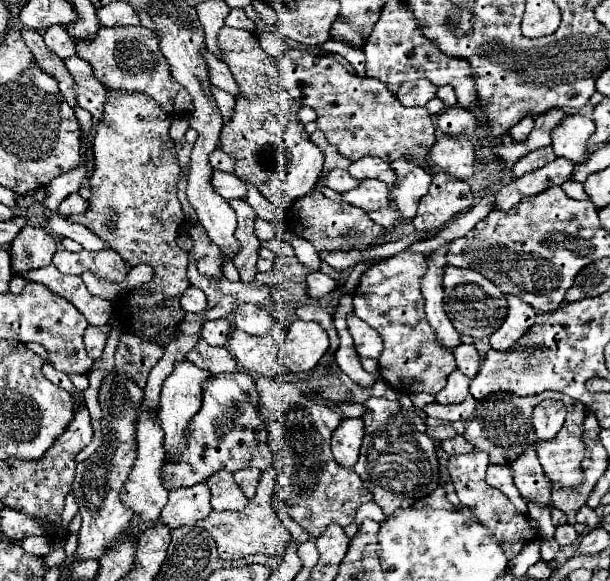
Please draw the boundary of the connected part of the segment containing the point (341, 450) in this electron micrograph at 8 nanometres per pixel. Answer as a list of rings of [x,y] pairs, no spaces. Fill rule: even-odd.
[[[343,419],[333,431],[331,449],[335,461],[341,467],[353,467],[359,459],[359,447],[363,439],[363,421],[361,419]]]

